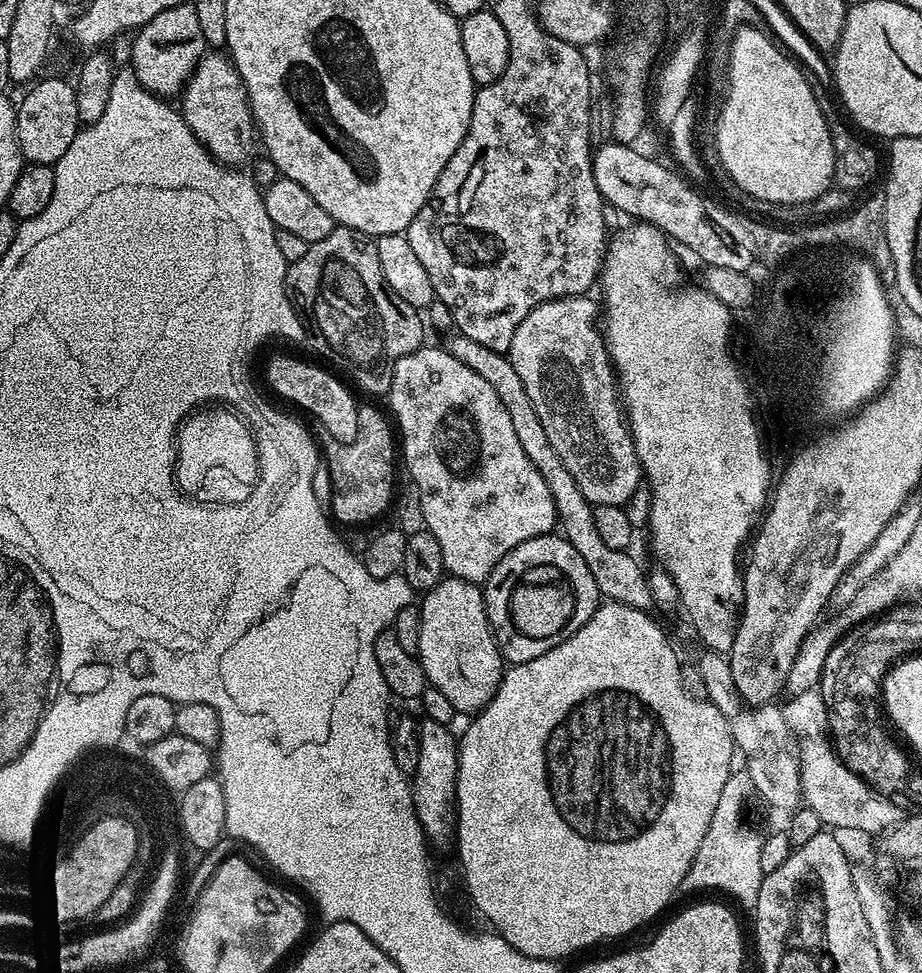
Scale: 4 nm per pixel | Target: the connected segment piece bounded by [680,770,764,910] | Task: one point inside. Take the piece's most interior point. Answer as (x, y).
(729, 858)

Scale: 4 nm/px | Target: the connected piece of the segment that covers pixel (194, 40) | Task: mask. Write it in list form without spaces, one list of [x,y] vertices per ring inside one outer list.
[[[186,2],[182,6],[170,6],[170,10],[162,10],[162,14],[150,18],[150,22],[139,28],[135,33],[130,68],[147,92],[153,92],[161,98],[176,98],[184,91],[188,77],[196,69],[196,64],[205,51],[206,45],[202,26],[198,26],[196,5]]]

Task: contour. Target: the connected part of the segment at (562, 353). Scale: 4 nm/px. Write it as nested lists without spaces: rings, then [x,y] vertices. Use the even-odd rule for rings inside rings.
[[[588,294],[582,296],[564,296],[560,300],[547,300],[545,304],[539,304],[534,310],[530,310],[526,314],[526,318],[522,318],[518,330],[514,330],[514,338],[510,342],[506,355],[512,361],[514,370],[518,372],[518,376],[522,380],[522,386],[525,387],[526,394],[529,395],[530,402],[533,403],[534,410],[537,411],[538,419],[542,422],[542,427],[546,432],[546,438],[549,439],[550,446],[557,452],[558,458],[565,464],[570,474],[574,476],[574,481],[581,488],[581,492],[585,495],[585,498],[593,506],[597,504],[618,504],[624,506],[629,503],[627,500],[635,494],[636,487],[642,484],[640,459],[636,453],[636,447],[632,441],[632,431],[628,429],[626,413],[622,407],[618,387],[618,373],[612,366],[612,358],[608,354],[605,337],[598,327],[598,316],[596,320],[596,304],[590,297],[591,295]]]

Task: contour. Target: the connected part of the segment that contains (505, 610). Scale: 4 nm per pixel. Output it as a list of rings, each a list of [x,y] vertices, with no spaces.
[[[560,534],[530,538],[514,546],[483,581],[482,591],[496,645],[509,665],[530,662],[566,642],[586,626],[602,603],[589,567]]]

